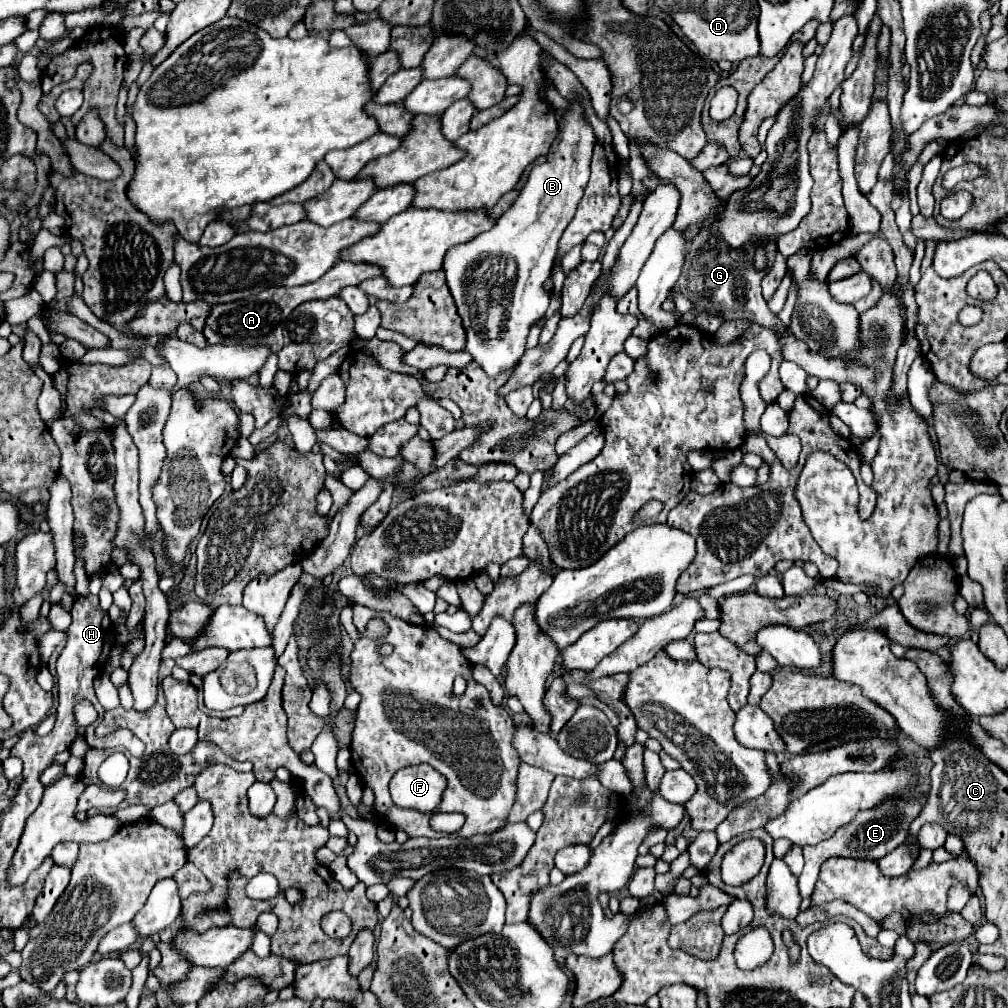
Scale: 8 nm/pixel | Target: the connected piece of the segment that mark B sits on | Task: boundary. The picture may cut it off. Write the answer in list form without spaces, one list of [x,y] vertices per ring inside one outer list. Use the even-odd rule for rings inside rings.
[[[572,102],[572,108],[566,110],[564,120],[560,122],[558,136],[548,152],[546,164],[532,168],[526,186],[520,190],[520,196],[504,212],[504,216],[488,232],[482,232],[470,242],[458,244],[446,252],[442,270],[446,272],[446,283],[457,310],[458,306],[468,306],[468,302],[464,300],[468,298],[467,287],[470,285],[471,272],[484,258],[492,258],[488,250],[502,250],[502,256],[508,256],[508,260],[516,260],[517,274],[513,283],[511,281],[512,298],[508,302],[508,320],[506,320],[506,328],[500,332],[500,338],[486,342],[480,320],[472,316],[461,318],[466,330],[465,350],[490,376],[502,374],[520,362],[526,350],[526,338],[530,326],[536,320],[540,320],[548,310],[550,296],[544,290],[544,282],[550,276],[554,264],[552,261],[558,249],[558,240],[566,230],[566,226],[570,224],[590,178],[590,158],[596,138],[592,126],[586,122],[582,112],[584,112],[582,106],[578,102]],[[472,322],[480,328],[472,328]]]

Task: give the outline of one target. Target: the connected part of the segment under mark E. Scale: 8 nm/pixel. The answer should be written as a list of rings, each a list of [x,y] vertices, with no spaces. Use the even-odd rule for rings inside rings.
[[[916,796],[912,798],[900,798],[900,802],[884,802],[884,806],[876,806],[876,810],[866,810],[864,814],[856,814],[856,820],[852,820],[848,826],[842,826],[832,838],[816,844],[816,846],[804,846],[804,860],[806,868],[802,870],[798,878],[798,890],[802,898],[808,898],[814,890],[814,882],[818,880],[820,864],[830,856],[850,856],[850,858],[868,858],[868,860],[880,860],[888,852],[892,852],[896,846],[900,846],[908,836],[908,826],[912,820],[918,818],[922,810],[922,804]]]

